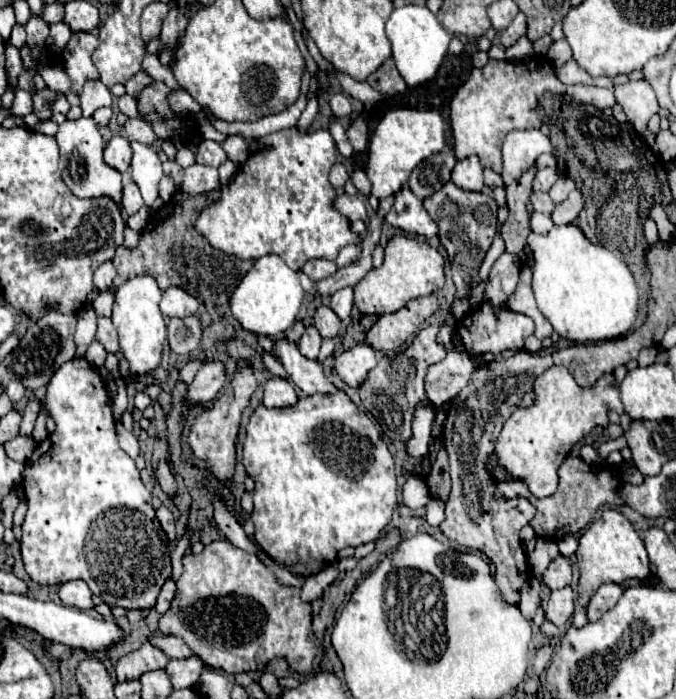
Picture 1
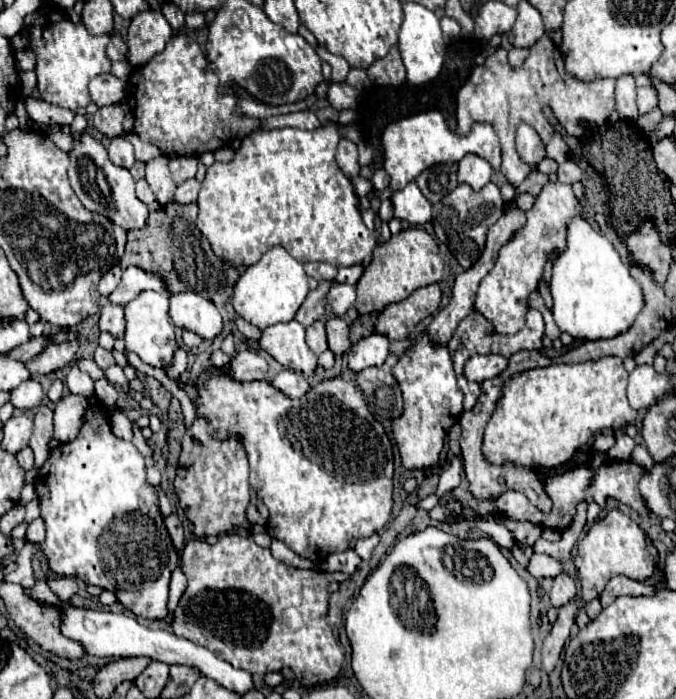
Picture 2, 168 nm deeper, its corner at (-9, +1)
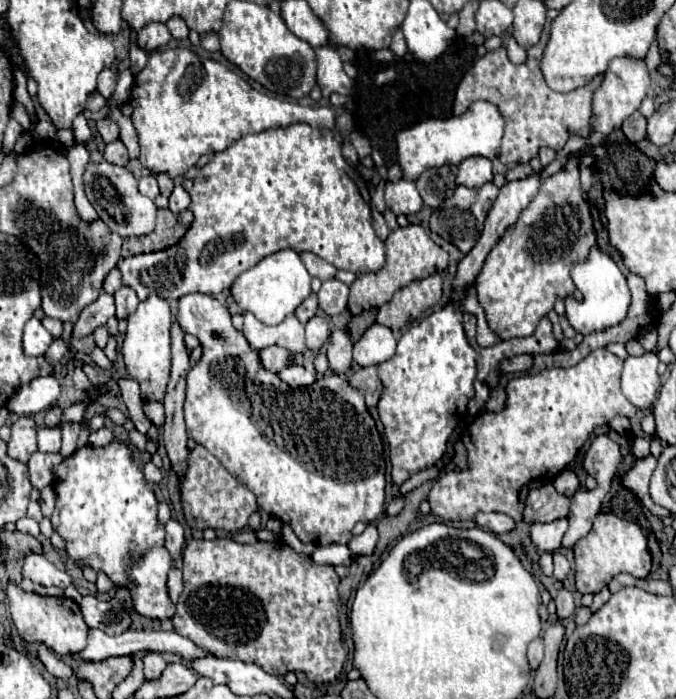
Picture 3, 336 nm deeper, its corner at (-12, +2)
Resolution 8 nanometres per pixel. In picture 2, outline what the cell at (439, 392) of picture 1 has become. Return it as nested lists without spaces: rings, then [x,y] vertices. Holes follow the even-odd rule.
[[[473,356],[469,358],[469,362],[465,364],[465,376],[467,380],[473,382],[483,382],[487,378],[495,378],[497,374],[501,374],[507,368],[509,360],[505,356]]]

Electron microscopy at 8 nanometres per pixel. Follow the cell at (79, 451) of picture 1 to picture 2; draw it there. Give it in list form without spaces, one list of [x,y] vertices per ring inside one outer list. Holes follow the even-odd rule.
[[[91,406],[85,422],[83,422],[83,428],[79,432],[79,436],[73,440],[73,442],[67,442],[67,444],[61,444],[59,448],[55,448],[49,456],[49,460],[43,464],[43,468],[37,472],[35,476],[35,490],[37,490],[37,496],[39,496],[39,502],[41,502],[41,518],[45,520],[47,524],[47,540],[43,542],[43,552],[49,560],[49,568],[55,572],[55,574],[61,574],[61,576],[75,576],[75,578],[81,578],[85,584],[95,584],[95,586],[101,586],[103,590],[111,590],[117,600],[127,608],[131,610],[135,616],[141,616],[141,618],[151,618],[151,620],[163,620],[167,616],[167,592],[169,592],[169,578],[171,578],[171,572],[175,570],[177,566],[177,552],[173,550],[173,544],[169,542],[169,534],[165,530],[165,524],[163,524],[163,516],[159,512],[159,504],[157,504],[157,492],[155,488],[147,482],[145,478],[145,462],[143,462],[143,456],[139,454],[139,450],[131,444],[131,442],[123,442],[119,438],[113,436],[111,432],[111,426],[109,426],[109,416],[107,412],[101,408],[101,406]]]

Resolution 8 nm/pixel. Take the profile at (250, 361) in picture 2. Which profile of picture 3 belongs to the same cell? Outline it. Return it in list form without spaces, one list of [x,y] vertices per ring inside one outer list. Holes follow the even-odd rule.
[[[266,347],[262,351],[258,351],[258,357],[260,357],[260,363],[264,365],[264,369],[272,371],[272,373],[278,373],[280,369],[288,367],[290,365],[290,355],[286,349],[282,347]]]

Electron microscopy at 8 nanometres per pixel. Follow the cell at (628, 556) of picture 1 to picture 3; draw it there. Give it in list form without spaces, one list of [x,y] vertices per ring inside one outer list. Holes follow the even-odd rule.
[[[616,513],[596,515],[592,531],[574,545],[574,555],[576,555],[576,589],[582,595],[598,593],[610,583],[614,575],[622,571],[642,579],[652,569],[652,555],[648,551],[648,543],[642,529],[632,521],[618,517]]]

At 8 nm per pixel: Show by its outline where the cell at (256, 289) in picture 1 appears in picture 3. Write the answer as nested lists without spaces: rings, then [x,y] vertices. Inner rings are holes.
[[[280,249],[262,261],[258,261],[252,269],[244,271],[230,287],[230,293],[234,301],[248,313],[252,313],[258,321],[264,321],[264,325],[278,325],[284,321],[288,313],[294,313],[296,307],[312,293],[310,291],[312,277],[308,275],[304,263],[300,261],[300,255],[292,249]]]

